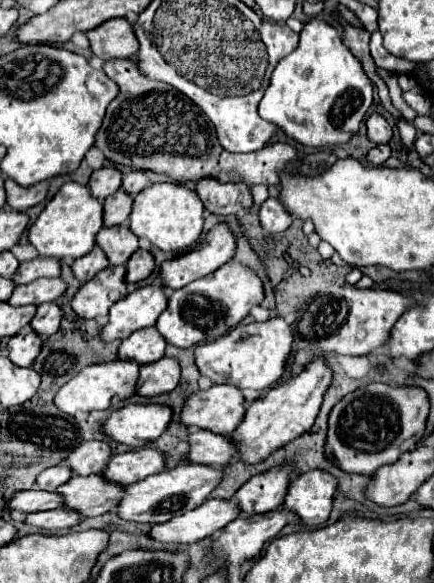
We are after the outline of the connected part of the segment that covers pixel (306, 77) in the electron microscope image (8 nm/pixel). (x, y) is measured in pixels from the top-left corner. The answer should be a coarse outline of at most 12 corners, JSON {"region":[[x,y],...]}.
{"region":[[312,18],[278,62],[260,116],[304,146],[344,144],[372,84]]}

